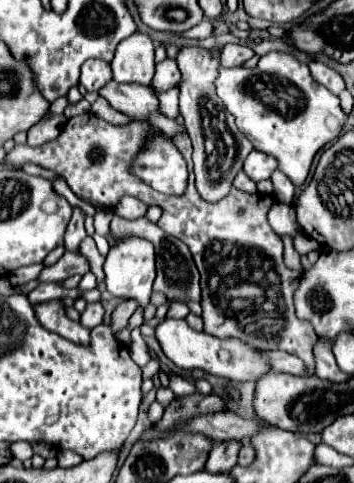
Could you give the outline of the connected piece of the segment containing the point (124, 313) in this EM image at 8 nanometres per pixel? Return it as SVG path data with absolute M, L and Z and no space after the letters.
M121 300L121 304L113 310L111 314L111 332L117 334L127 326L127 320L131 318L131 314L135 312L139 304L135 304L135 300Z

